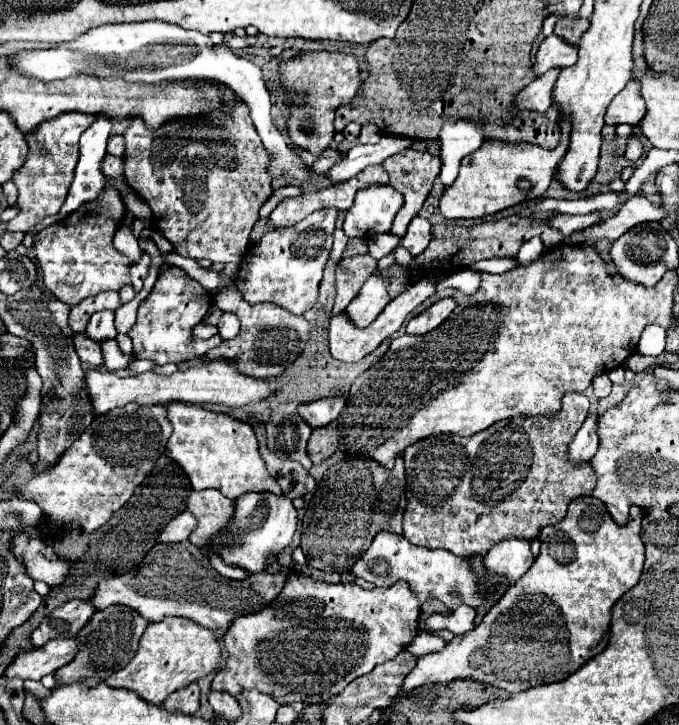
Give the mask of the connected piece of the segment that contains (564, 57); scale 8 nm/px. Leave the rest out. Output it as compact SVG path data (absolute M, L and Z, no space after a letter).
M549 35L537 51L537 61L533 65L533 71L537 75L543 75L545 71L553 67L569 67L577 61L577 45L567 43L563 37Z

